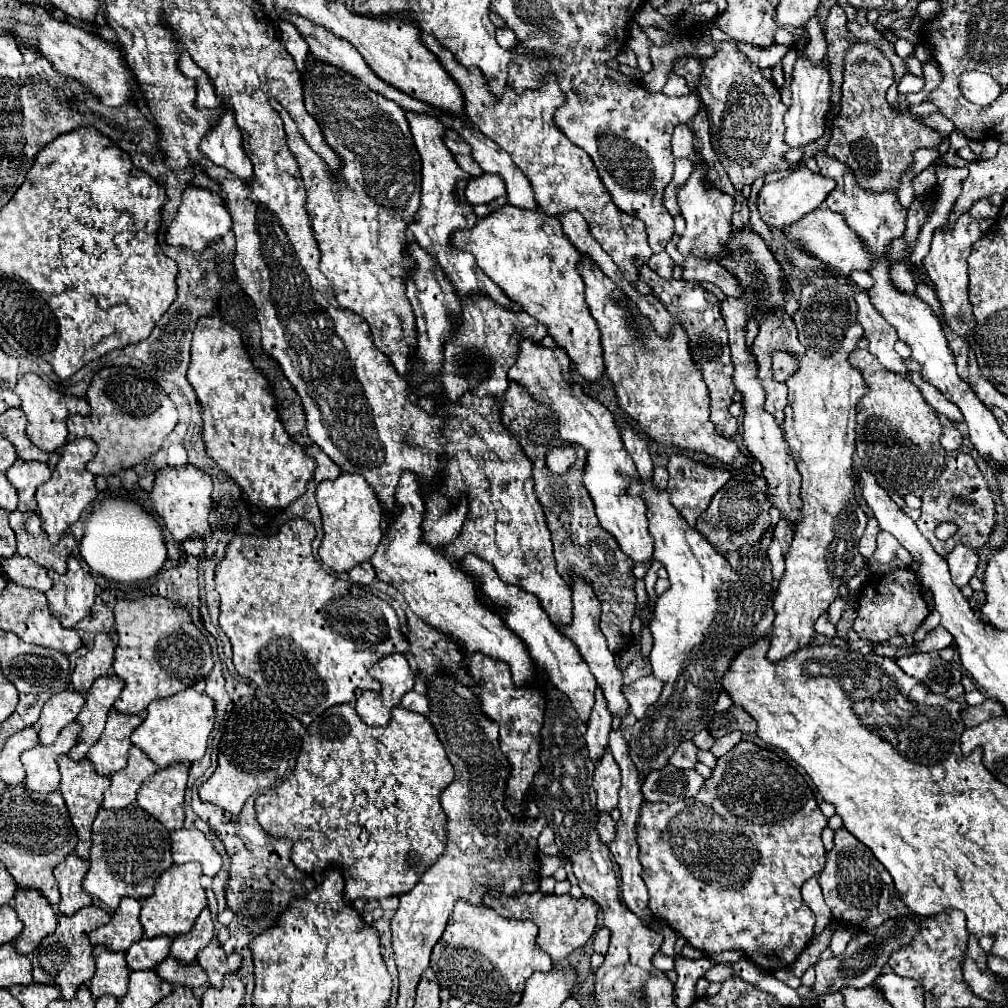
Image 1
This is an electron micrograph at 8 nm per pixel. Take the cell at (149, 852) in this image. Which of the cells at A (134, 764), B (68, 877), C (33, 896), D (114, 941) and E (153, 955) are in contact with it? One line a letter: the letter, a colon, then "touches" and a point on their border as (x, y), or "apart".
A: touches (118, 808)
B: touches (84, 877)
C: apart
D: touches (123, 898)
E: apart

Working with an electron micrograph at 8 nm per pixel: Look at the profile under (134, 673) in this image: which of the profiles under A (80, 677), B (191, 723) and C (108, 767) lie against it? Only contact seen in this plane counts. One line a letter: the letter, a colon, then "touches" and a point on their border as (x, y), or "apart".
A: touches (113, 658)
B: touches (166, 696)
C: touches (126, 713)

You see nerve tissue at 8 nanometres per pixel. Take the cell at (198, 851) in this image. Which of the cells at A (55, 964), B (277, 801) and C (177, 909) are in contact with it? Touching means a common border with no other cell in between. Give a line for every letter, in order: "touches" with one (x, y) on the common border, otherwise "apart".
A: apart
B: apart
C: touches (192, 861)

